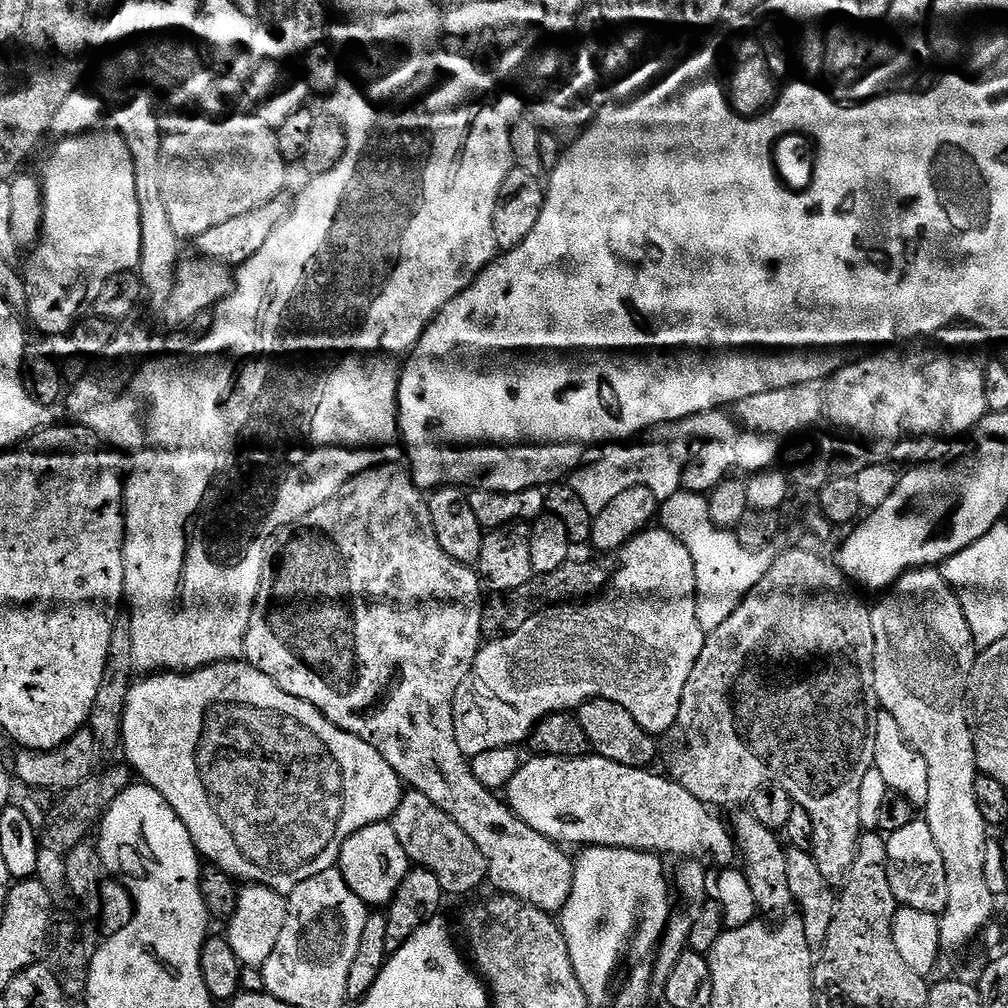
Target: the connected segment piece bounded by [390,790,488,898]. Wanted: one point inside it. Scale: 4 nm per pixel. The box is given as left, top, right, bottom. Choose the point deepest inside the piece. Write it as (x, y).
(432, 840)

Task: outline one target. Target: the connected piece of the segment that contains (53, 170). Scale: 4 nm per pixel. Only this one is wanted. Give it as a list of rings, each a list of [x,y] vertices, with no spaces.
[[[115,130],[85,132],[79,138],[69,139],[52,152],[52,161],[44,168],[44,221],[40,238],[31,249],[28,272],[23,273],[28,286],[26,315],[36,323],[40,332],[48,336],[67,337],[102,294],[102,286],[110,278],[123,272],[139,269],[142,254],[142,226],[138,210],[138,190],[134,186],[134,166],[124,145],[124,139]]]

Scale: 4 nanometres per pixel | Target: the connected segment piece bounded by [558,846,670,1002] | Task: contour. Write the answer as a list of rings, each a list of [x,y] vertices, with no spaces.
[[[595,846],[581,852],[572,865],[572,893],[558,914],[558,923],[570,950],[574,974],[589,1001],[596,1002],[612,984],[612,971],[620,964],[620,955],[636,928],[640,911],[662,907],[670,884],[664,881],[663,859],[655,852]]]

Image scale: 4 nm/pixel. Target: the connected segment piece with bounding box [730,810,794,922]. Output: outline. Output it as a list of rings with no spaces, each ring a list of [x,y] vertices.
[[[752,811],[737,812],[740,813],[730,820],[730,831],[736,842],[739,859],[741,861],[744,859],[742,871],[744,877],[750,882],[750,891],[754,894],[757,913],[768,922],[783,921],[787,917],[784,915],[794,908],[794,901],[790,894],[790,881],[786,875],[785,845],[775,831],[767,829],[758,822]]]

